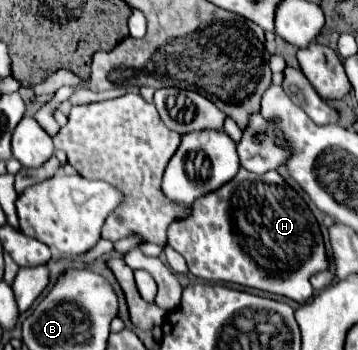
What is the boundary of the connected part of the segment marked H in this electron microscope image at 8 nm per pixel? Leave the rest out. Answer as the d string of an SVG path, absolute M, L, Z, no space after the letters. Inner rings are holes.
M240 168L236 178L232 178L228 184L220 186L208 196L200 196L200 200L196 200L192 206L190 218L174 222L168 228L168 244L184 256L188 270L196 278L206 282L232 282L266 290L286 296L298 304L308 302L314 294L310 276L328 270L330 266L316 218L312 216L304 198L276 170L266 172L264 176L256 176L246 168Z

